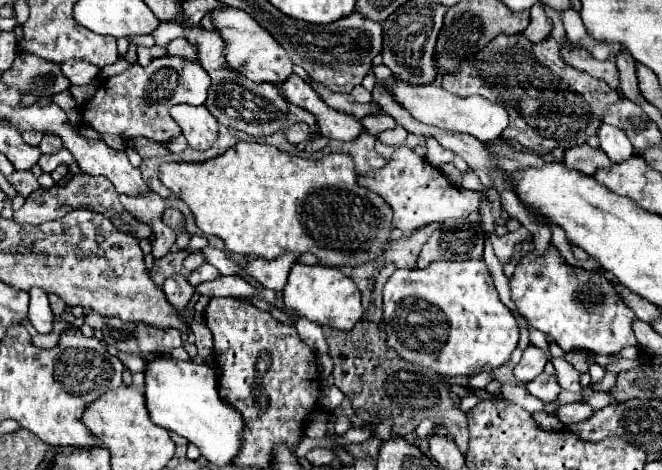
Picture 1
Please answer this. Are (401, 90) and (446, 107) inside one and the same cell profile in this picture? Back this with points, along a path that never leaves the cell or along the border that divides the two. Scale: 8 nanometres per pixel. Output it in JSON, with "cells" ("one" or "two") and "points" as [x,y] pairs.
{"cells":"one","points":[[435,107]]}

